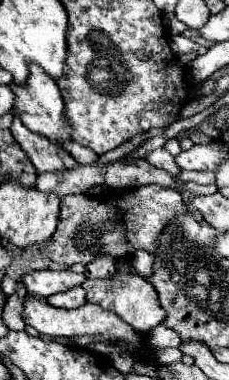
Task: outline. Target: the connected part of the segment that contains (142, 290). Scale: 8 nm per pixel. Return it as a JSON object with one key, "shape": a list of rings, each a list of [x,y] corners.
{"shape":[[[116,272],[112,278],[96,278],[96,280],[90,278],[82,284],[82,288],[86,290],[86,302],[96,304],[106,310],[112,310],[120,320],[124,320],[128,326],[132,326],[138,332],[150,332],[166,316],[164,308],[158,302],[156,290],[150,286],[148,280],[144,280],[138,274]]]}

